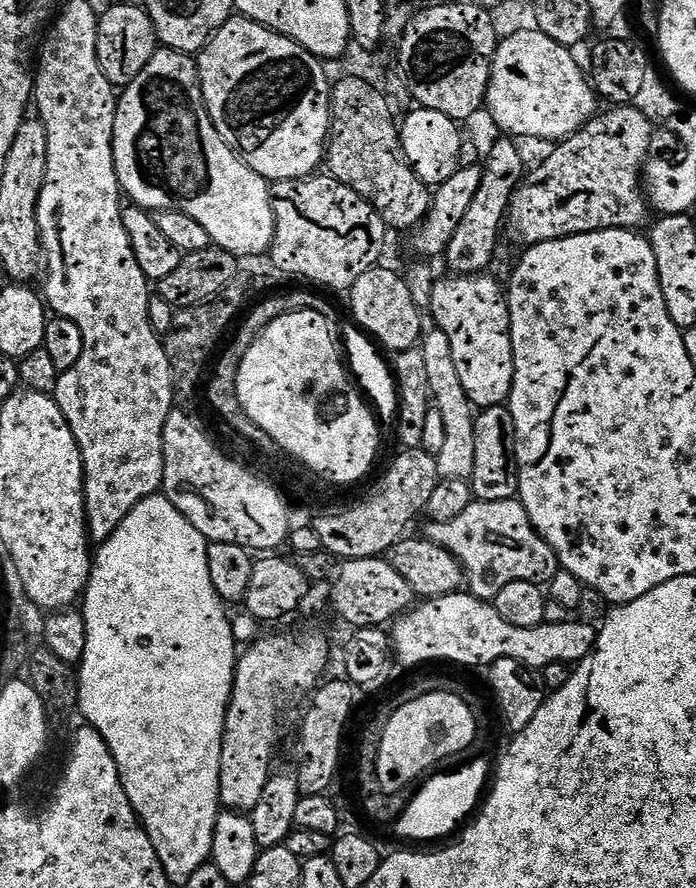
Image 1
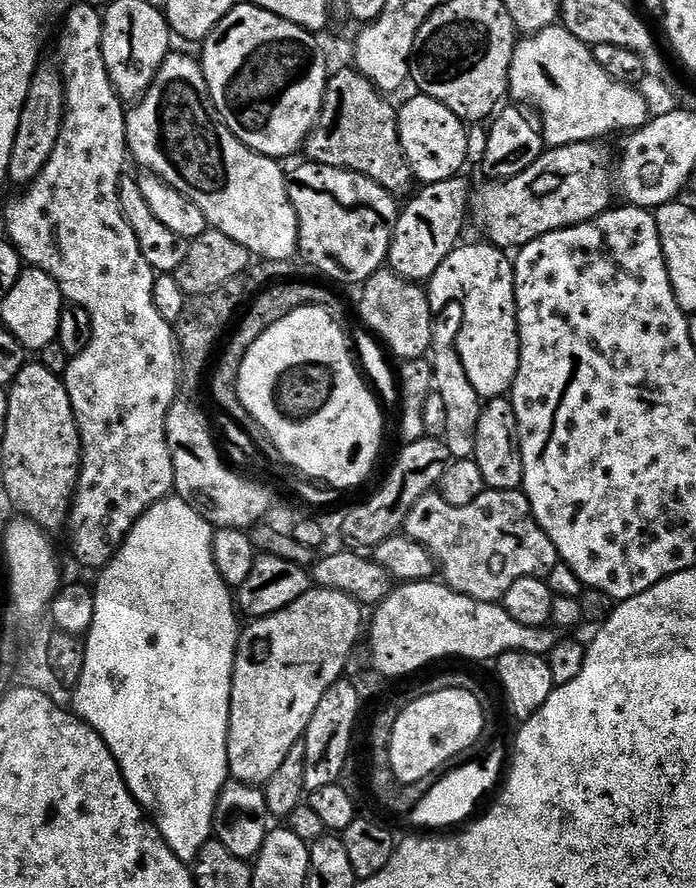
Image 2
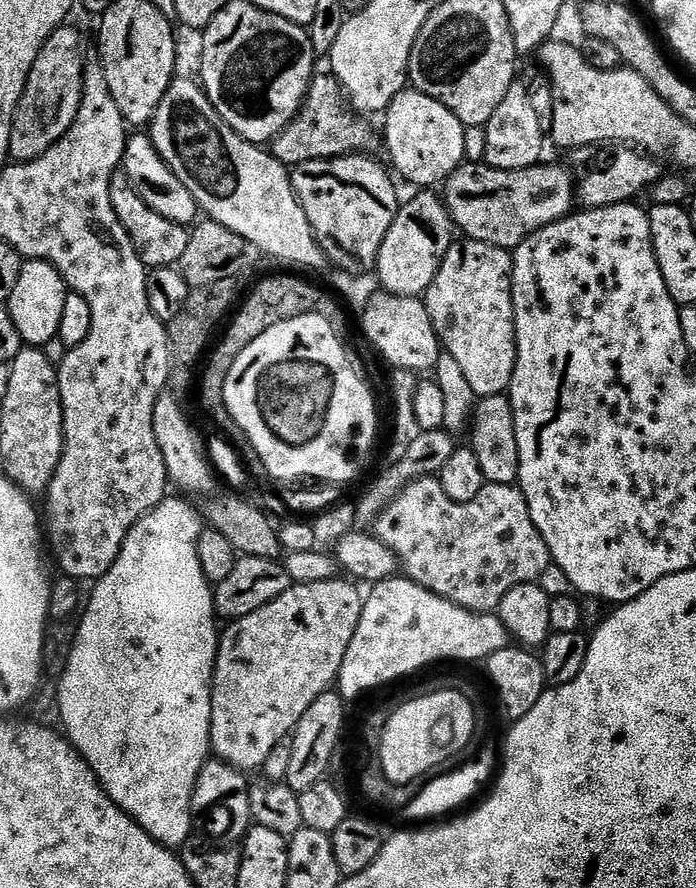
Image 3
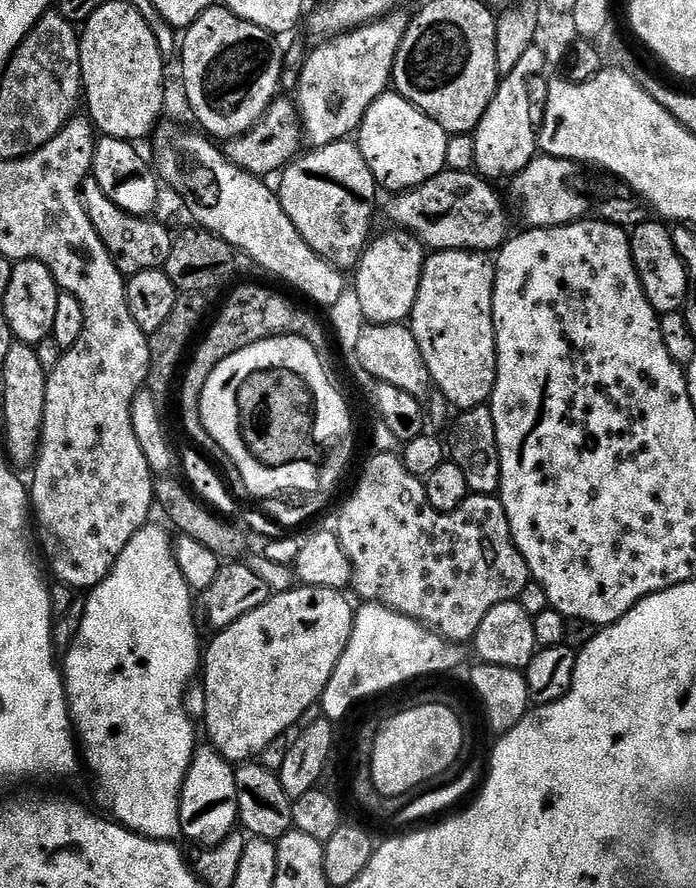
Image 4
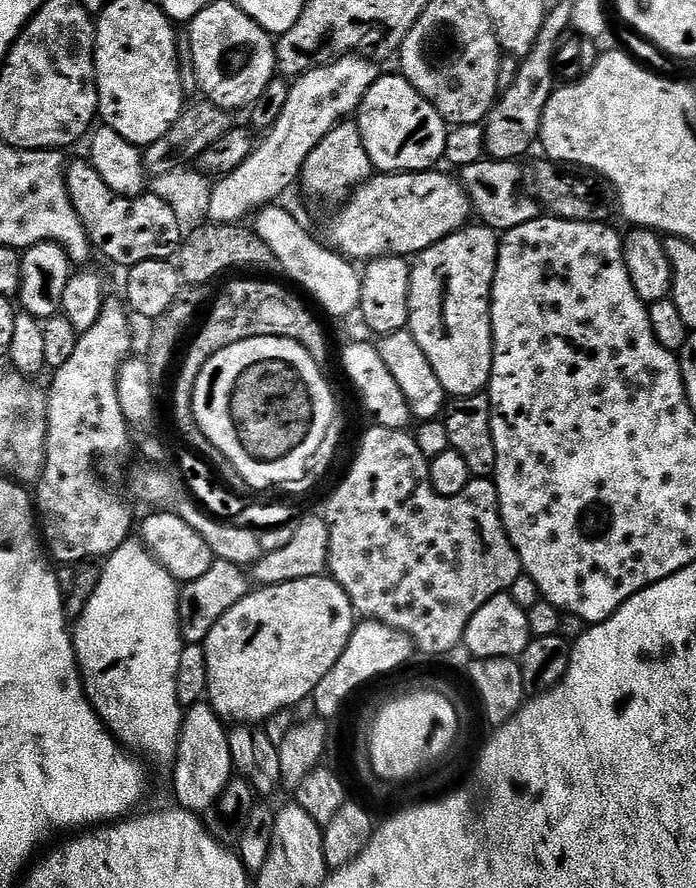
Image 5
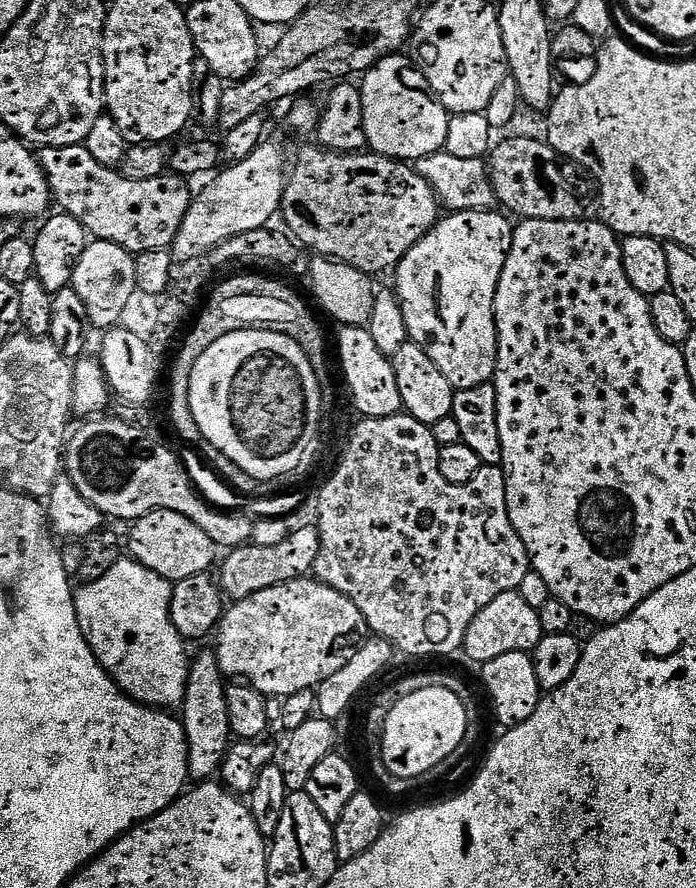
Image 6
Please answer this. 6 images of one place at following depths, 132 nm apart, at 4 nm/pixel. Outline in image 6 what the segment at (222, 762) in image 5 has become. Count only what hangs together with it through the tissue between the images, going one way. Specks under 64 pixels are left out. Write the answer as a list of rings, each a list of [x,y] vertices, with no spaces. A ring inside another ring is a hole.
[[[208,650],[194,656],[189,665],[186,694],[180,714],[184,734],[187,736],[189,777],[198,782],[207,781],[219,773],[230,745],[232,735],[229,730],[229,714],[226,711],[225,690],[226,682],[215,653]]]

